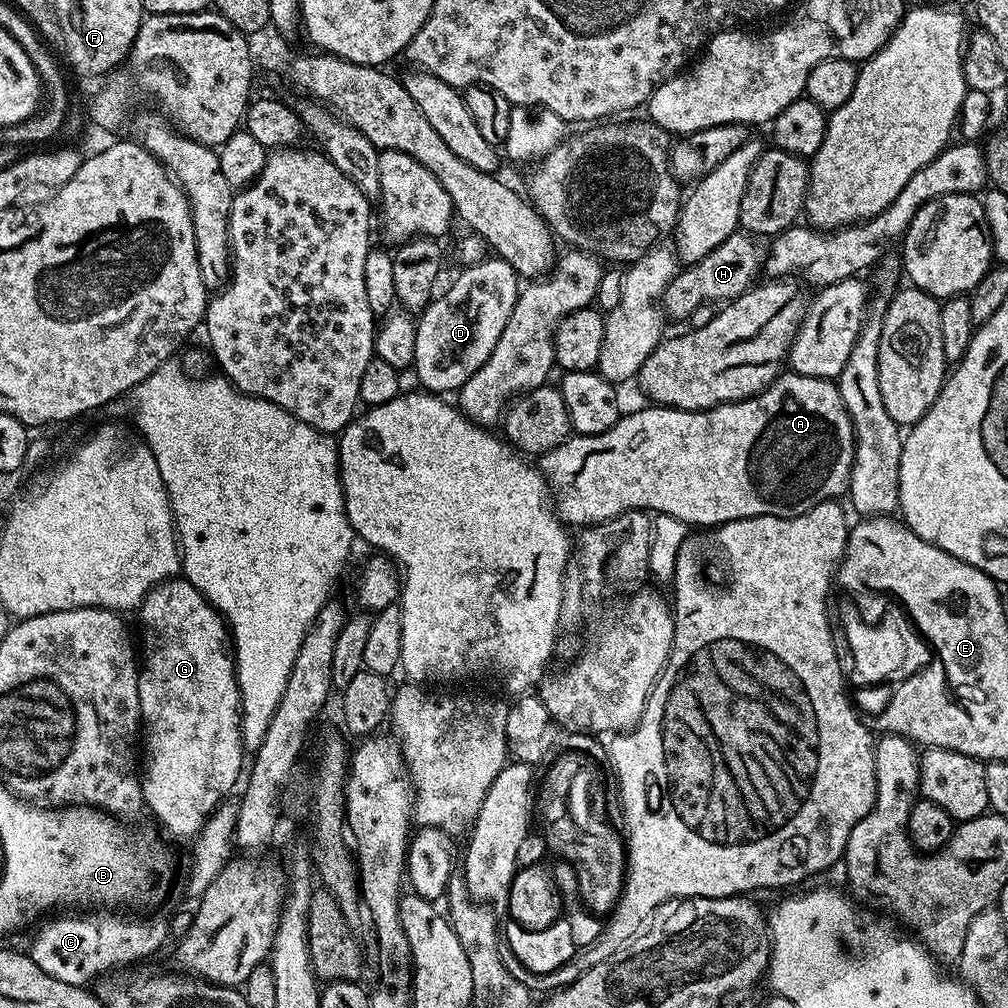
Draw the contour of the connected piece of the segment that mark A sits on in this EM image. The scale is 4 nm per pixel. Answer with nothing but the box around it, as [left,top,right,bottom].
[538,370,854,526]

